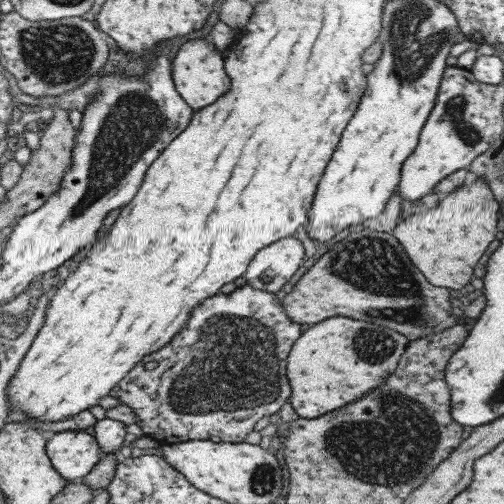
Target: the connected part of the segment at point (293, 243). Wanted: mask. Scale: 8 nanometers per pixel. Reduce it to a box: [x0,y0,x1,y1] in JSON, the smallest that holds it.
[242,236,303,293]

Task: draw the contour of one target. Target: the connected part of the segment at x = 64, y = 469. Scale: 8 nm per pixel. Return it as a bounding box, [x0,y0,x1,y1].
[45,431,99,483]

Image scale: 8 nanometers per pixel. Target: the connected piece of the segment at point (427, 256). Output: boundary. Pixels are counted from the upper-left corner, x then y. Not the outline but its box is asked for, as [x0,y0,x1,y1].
[392,176,501,293]

